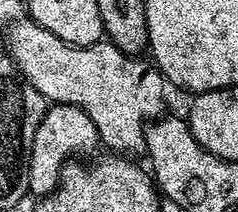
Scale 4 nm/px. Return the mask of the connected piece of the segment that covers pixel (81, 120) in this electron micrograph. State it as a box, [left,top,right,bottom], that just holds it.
[29,102,100,196]

